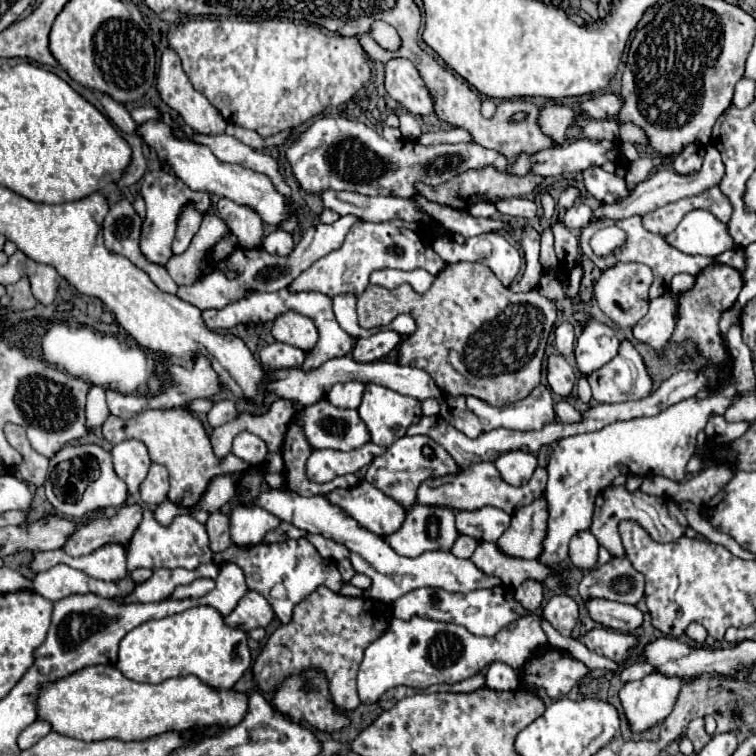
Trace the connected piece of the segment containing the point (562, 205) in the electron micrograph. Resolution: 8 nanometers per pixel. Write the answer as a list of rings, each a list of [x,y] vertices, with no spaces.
[[[567,188],[567,190],[561,194],[559,202],[557,202],[559,212],[565,212],[567,208],[571,208],[571,206],[575,204],[575,200],[577,200],[577,198],[579,198],[579,190],[577,190],[577,188]]]

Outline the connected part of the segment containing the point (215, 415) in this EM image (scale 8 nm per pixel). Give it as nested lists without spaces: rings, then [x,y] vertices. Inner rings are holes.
[[[221,400],[221,402],[215,402],[215,404],[213,404],[213,408],[211,408],[209,414],[207,414],[207,420],[209,420],[209,424],[215,428],[215,426],[221,426],[221,424],[233,420],[235,416],[237,416],[235,404],[233,404],[231,400]]]

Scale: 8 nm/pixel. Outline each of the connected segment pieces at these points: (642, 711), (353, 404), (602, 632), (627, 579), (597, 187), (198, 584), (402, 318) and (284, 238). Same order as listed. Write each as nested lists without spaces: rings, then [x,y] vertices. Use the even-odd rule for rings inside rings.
[[[653,672],[643,680],[627,682],[621,688],[619,698],[631,728],[643,732],[663,722],[675,706],[681,684],[679,678],[669,678],[661,672]]]
[[[345,382],[341,386],[333,386],[333,390],[327,394],[327,400],[337,408],[359,408],[363,390],[365,384],[361,382]]]
[[[593,628],[587,634],[579,636],[579,642],[583,642],[591,652],[623,664],[639,640],[635,634],[617,632],[611,628]]]
[[[613,558],[603,566],[595,566],[583,574],[579,594],[583,600],[607,598],[625,604],[637,604],[643,598],[643,574],[637,572],[627,558]]]
[[[597,166],[583,170],[583,184],[591,196],[605,204],[615,204],[615,200],[623,200],[631,194],[623,178],[619,178],[617,174],[609,174]]]
[[[199,578],[187,586],[177,586],[177,590],[173,592],[173,598],[201,598],[209,590],[213,590],[213,586],[215,586],[215,580]]]
[[[399,314],[391,324],[387,324],[387,328],[399,332],[401,336],[407,336],[415,332],[415,320],[409,314]]]
[[[275,230],[271,232],[265,240],[263,240],[263,248],[271,254],[279,254],[279,256],[287,256],[293,248],[295,248],[295,240],[287,230]]]

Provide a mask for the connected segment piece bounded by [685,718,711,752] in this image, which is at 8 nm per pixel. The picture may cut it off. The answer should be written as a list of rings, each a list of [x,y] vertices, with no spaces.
[[[695,718],[693,722],[689,722],[689,726],[685,730],[685,736],[691,740],[695,752],[699,752],[711,740],[711,736],[703,728],[703,718]]]

